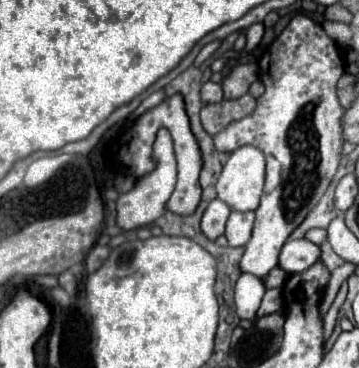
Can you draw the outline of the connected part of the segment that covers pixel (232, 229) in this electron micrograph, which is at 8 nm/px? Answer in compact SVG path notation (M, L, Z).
M232 212L226 222L226 238L230 246L246 246L252 236L254 212Z

